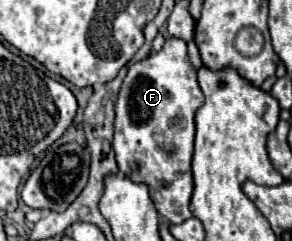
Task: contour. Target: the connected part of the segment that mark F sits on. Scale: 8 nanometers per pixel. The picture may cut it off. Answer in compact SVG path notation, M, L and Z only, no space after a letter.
M175 37L167 39L161 51L151 51L143 61L129 65L115 101L113 151L119 171L135 183L145 183L159 215L175 225L193 217L189 211L193 193L193 115L203 101L197 69L187 57L187 45Z

